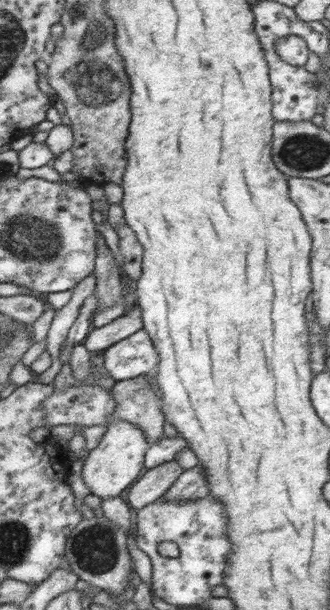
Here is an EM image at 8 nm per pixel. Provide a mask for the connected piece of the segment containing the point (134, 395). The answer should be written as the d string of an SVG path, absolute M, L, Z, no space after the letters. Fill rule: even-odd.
M147 376L117 381L112 390L116 405L111 420L125 420L141 427L150 444L163 437L165 418L162 406Z

